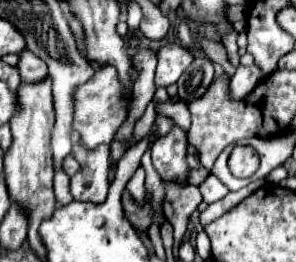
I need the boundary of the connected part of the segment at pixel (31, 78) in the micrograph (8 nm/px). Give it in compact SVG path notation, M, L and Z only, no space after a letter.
M24 49L20 55L18 55L18 71L20 71L20 77L24 83L34 83L34 81L40 81L42 77L48 75L48 69L46 69L46 63L34 55L32 51Z

